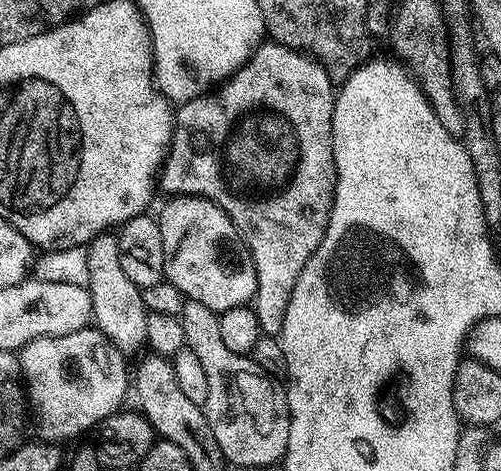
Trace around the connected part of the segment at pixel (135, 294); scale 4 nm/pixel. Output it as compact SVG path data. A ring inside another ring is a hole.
M103 231L92 238L85 246L88 255L88 279L90 302L92 303L92 321L110 344L130 355L133 349L143 348L146 342L144 323L148 312L142 290L132 279L128 279L124 267L120 267L120 243L113 232Z

